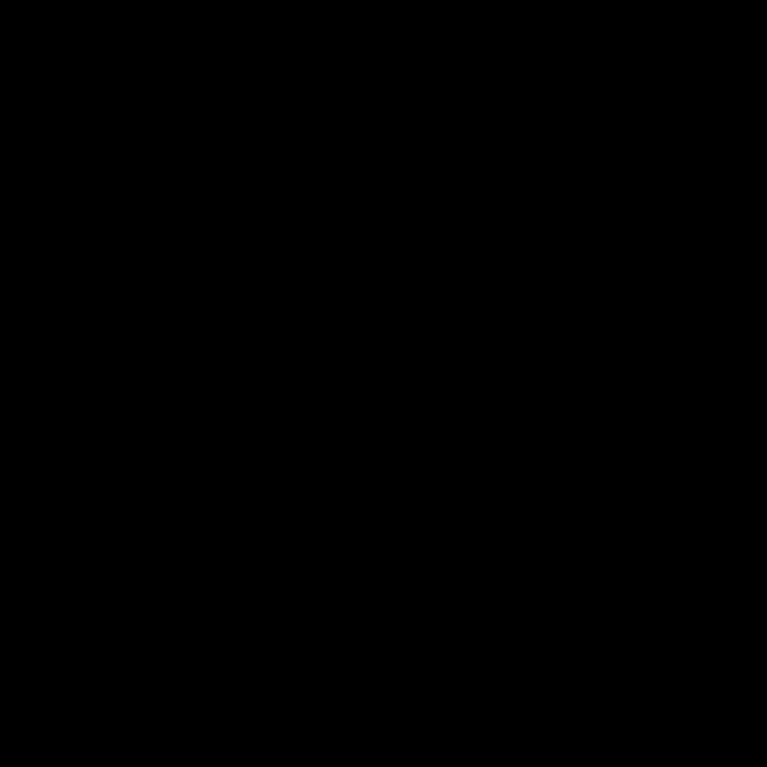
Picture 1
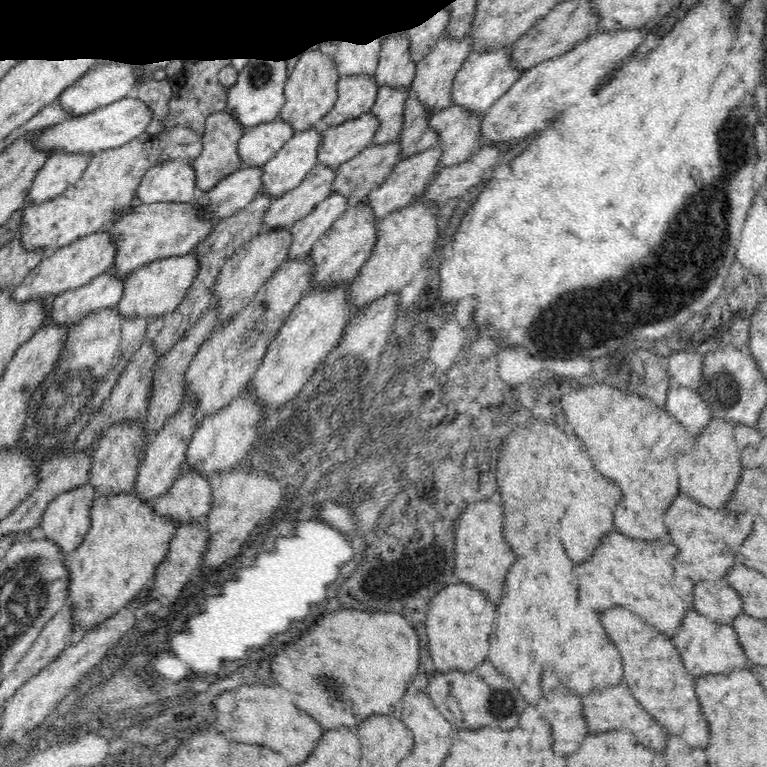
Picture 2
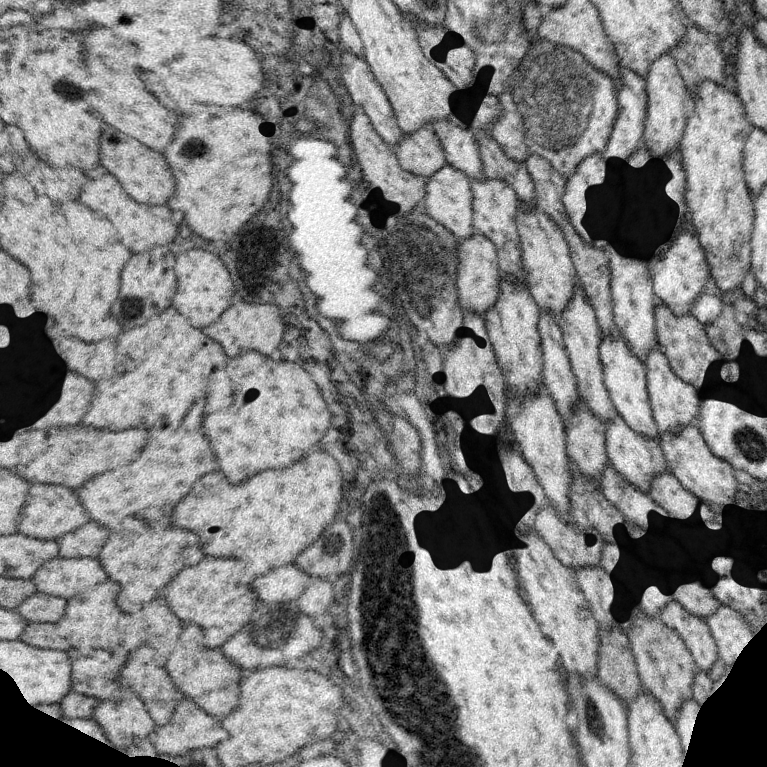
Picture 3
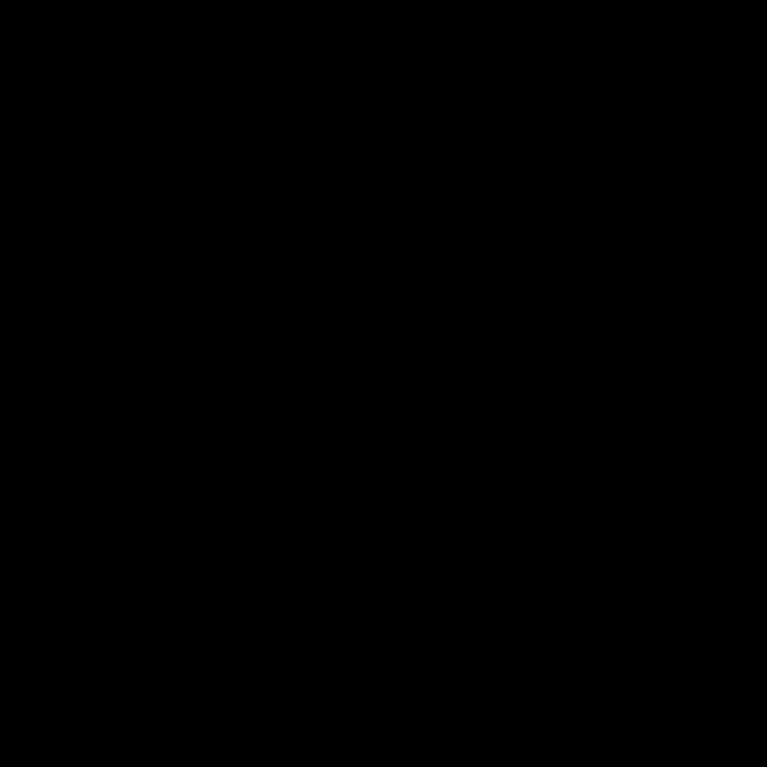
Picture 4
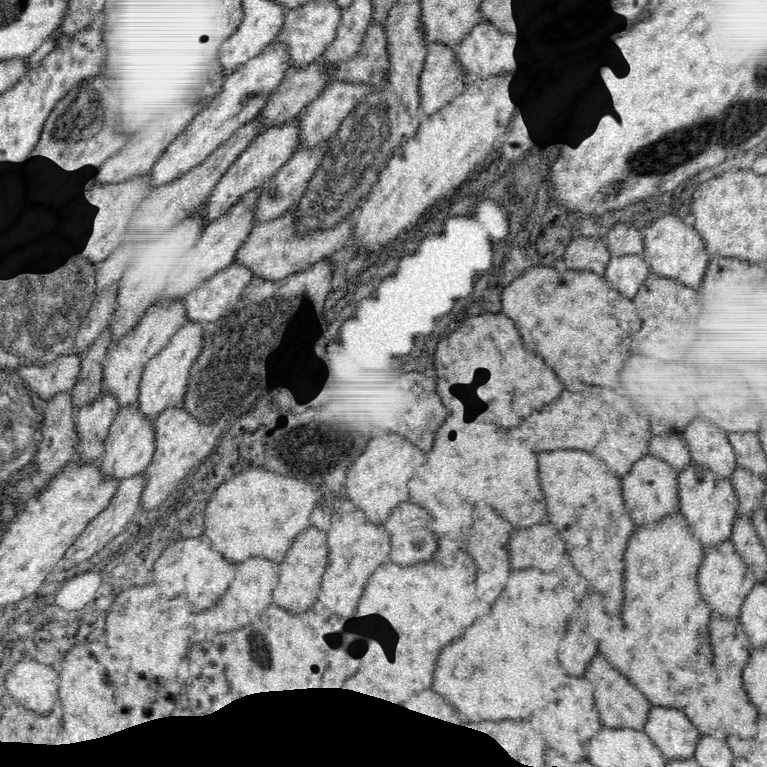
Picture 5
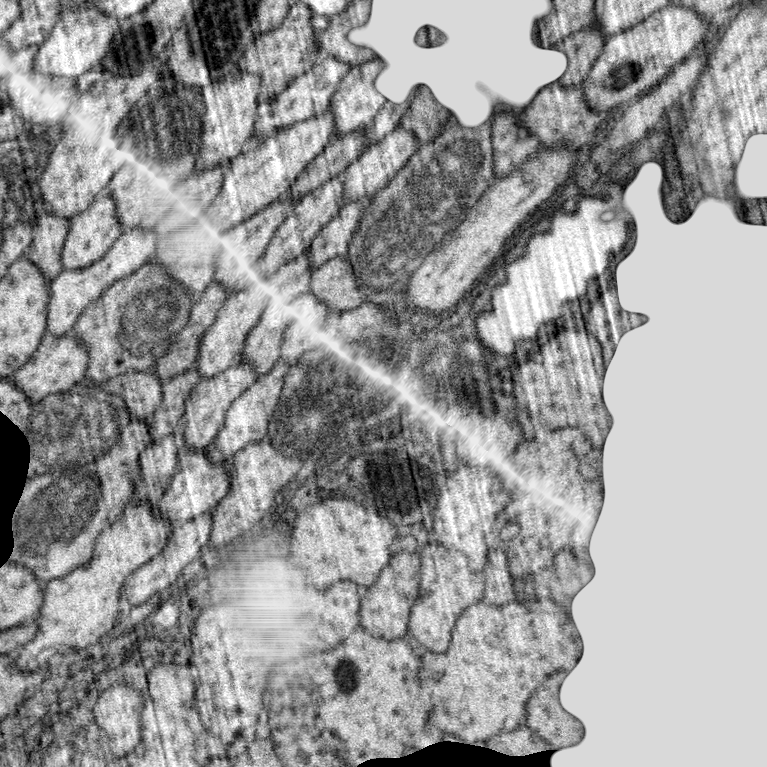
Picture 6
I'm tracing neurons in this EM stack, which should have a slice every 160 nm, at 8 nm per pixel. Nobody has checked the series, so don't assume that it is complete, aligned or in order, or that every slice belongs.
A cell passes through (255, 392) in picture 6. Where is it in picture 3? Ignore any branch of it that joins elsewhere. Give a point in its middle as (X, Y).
(448, 197)

